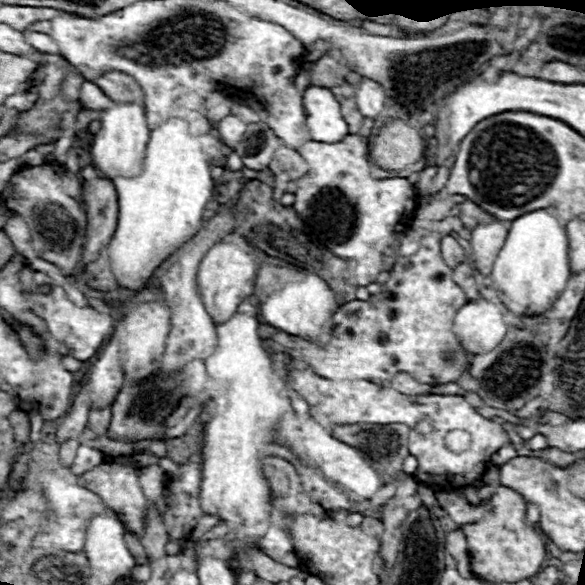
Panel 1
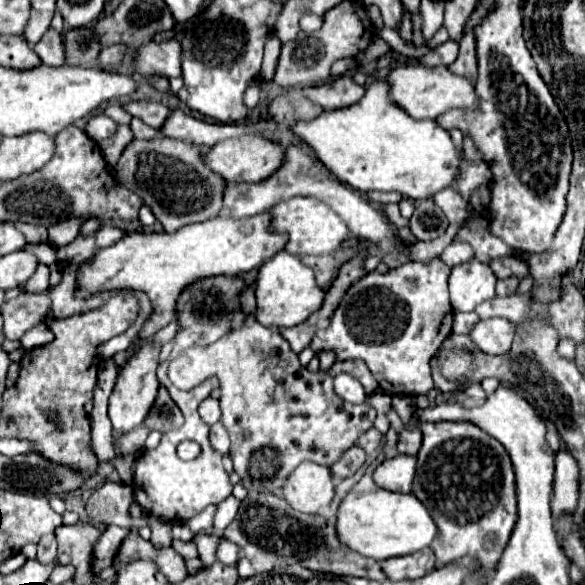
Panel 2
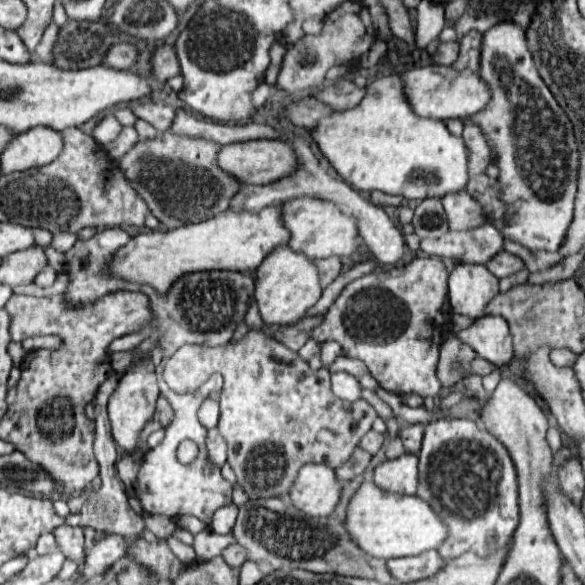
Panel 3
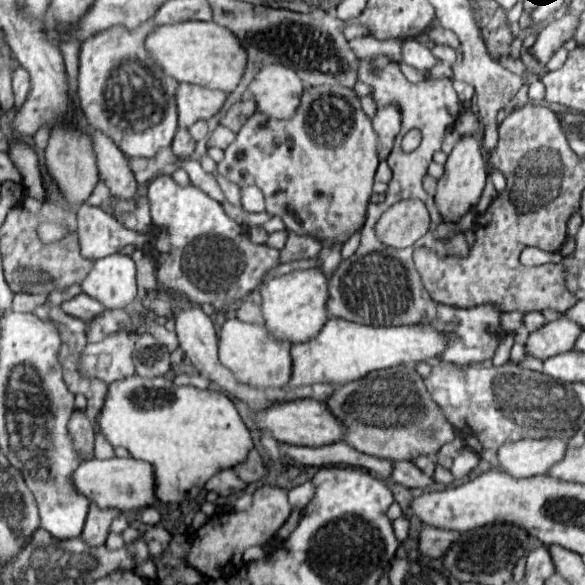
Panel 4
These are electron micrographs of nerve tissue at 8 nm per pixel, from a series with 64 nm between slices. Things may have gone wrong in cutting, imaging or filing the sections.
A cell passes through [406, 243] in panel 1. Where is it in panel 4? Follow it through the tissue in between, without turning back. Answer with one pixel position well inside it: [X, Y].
[252, 199]

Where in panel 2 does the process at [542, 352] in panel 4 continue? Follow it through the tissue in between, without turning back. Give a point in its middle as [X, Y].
[13, 271]

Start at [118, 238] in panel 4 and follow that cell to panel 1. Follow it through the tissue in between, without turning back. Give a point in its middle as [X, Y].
[369, 96]

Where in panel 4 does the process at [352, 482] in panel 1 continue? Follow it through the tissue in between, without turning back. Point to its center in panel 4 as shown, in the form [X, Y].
[459, 187]

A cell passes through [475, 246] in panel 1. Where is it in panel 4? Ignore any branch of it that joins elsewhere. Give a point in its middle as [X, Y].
[192, 102]

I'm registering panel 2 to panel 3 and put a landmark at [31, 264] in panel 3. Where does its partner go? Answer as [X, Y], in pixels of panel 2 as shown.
[31, 264]

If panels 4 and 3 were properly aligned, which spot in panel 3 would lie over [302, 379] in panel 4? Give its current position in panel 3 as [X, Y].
[277, 207]

